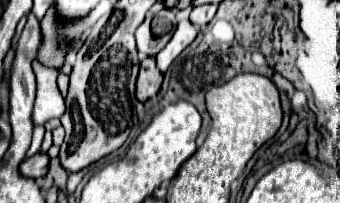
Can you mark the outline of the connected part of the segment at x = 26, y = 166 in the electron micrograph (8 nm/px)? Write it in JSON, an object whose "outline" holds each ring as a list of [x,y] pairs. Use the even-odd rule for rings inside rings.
{"outline":[[[37,153],[29,159],[25,159],[21,165],[19,165],[19,173],[23,177],[31,177],[31,179],[41,179],[45,173],[47,173],[47,167],[49,167],[49,157],[45,153]]]}

